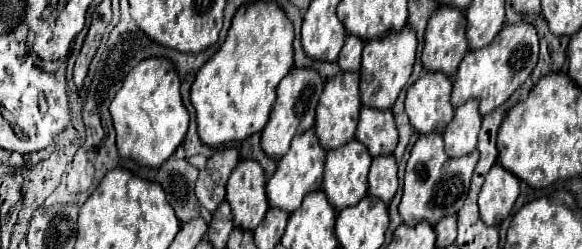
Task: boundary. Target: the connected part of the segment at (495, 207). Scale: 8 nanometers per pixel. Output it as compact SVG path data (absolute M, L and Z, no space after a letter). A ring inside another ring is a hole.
M493 165L479 193L479 215L485 225L499 225L519 197L519 179L501 165Z

